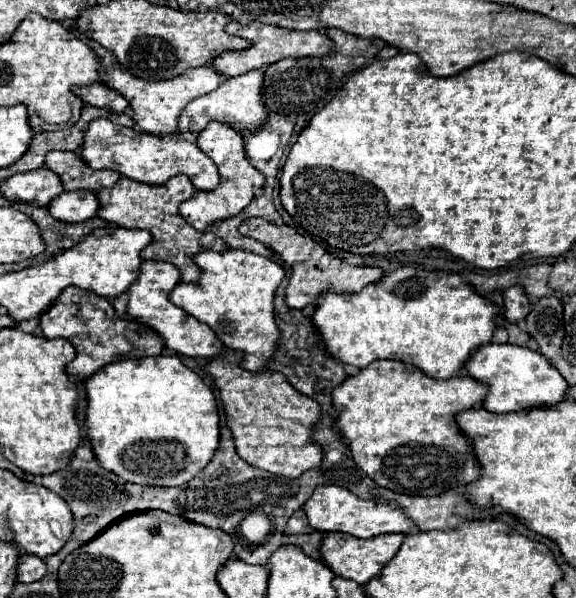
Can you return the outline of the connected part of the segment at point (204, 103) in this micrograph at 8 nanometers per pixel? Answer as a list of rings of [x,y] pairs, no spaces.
[[[255,69],[249,73],[243,73],[239,77],[227,79],[223,85],[217,87],[217,91],[211,91],[211,95],[203,95],[199,99],[193,99],[183,115],[179,117],[179,131],[193,131],[201,133],[209,121],[223,121],[231,125],[237,131],[257,131],[265,125],[269,111],[263,103],[263,81],[265,81],[265,69]]]

